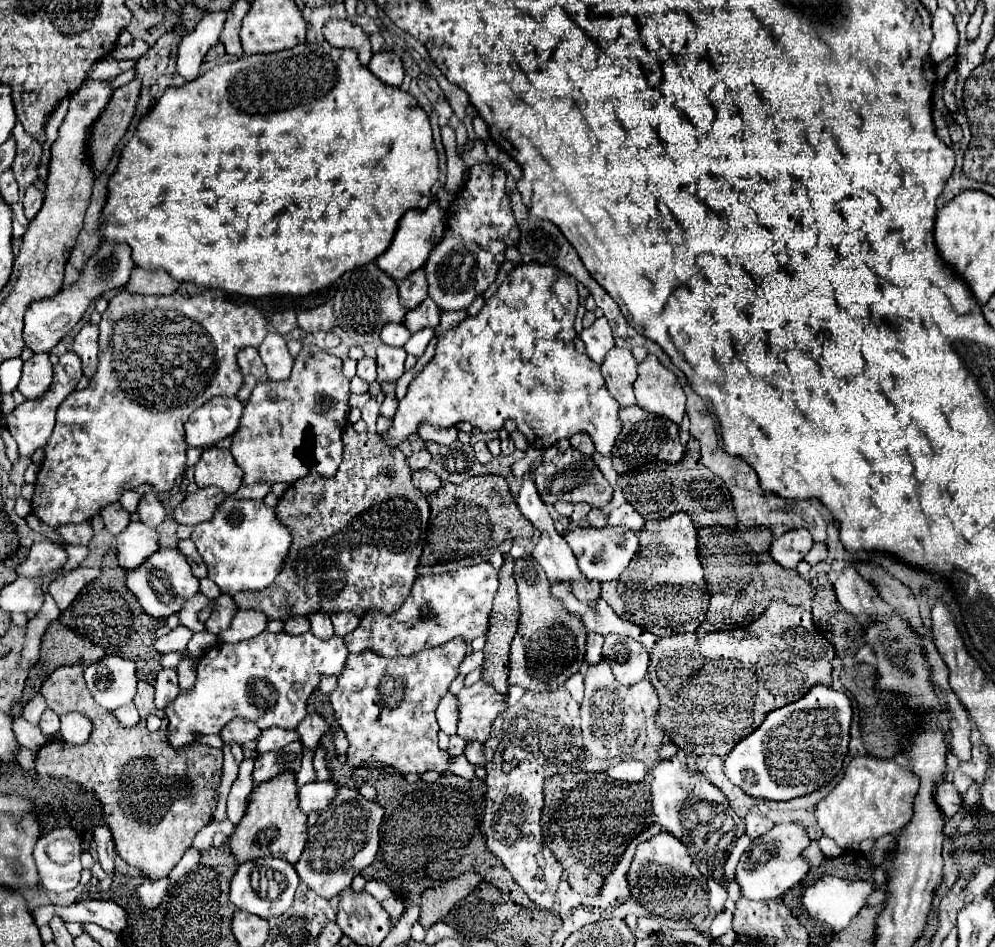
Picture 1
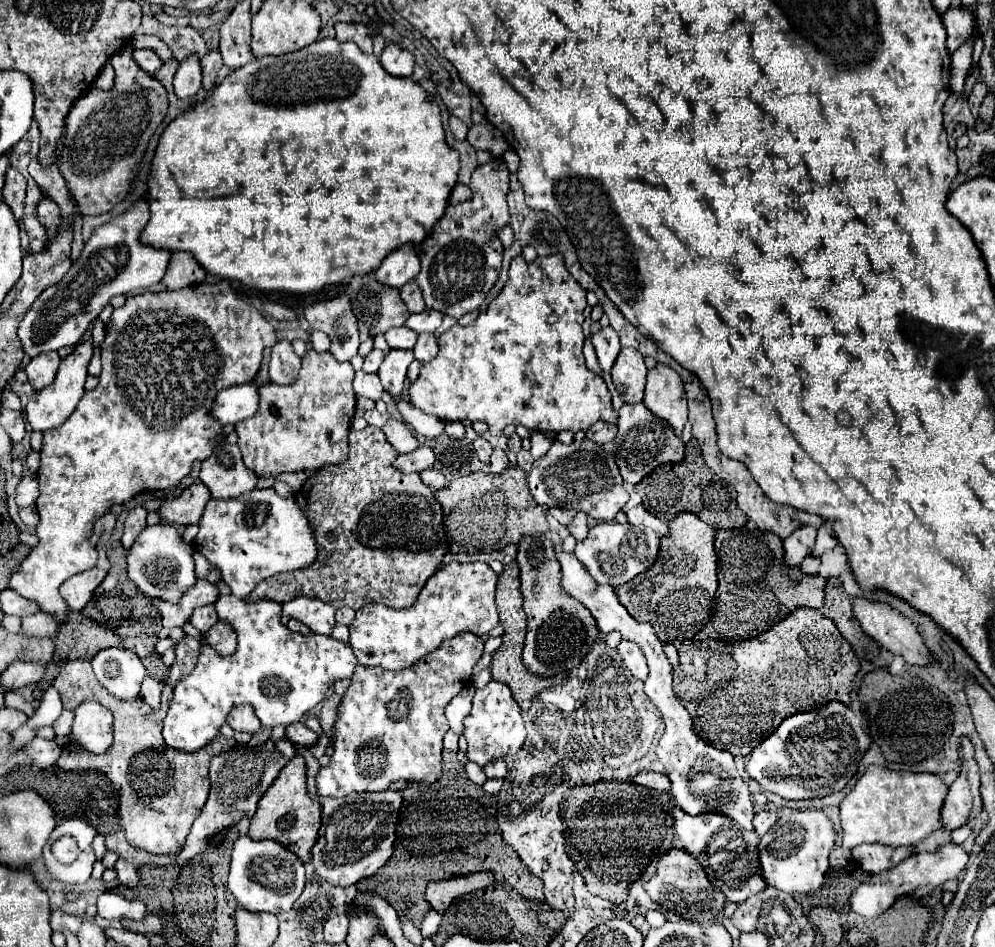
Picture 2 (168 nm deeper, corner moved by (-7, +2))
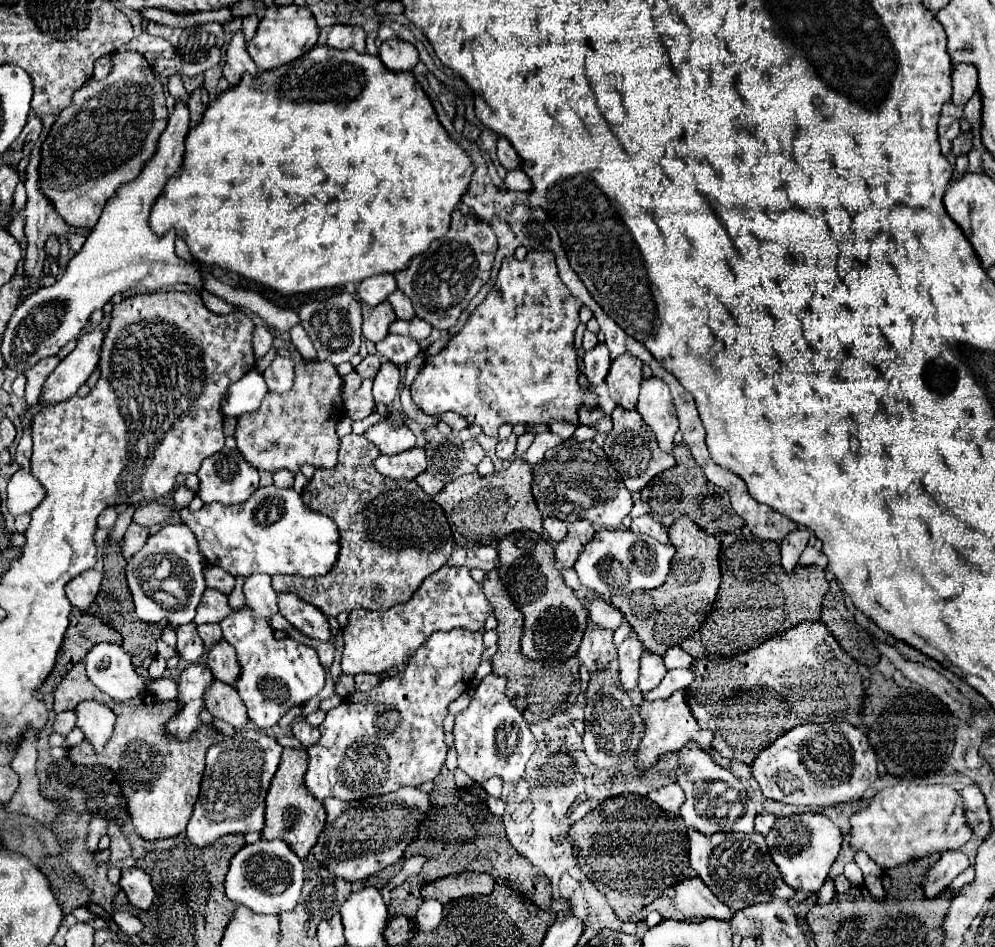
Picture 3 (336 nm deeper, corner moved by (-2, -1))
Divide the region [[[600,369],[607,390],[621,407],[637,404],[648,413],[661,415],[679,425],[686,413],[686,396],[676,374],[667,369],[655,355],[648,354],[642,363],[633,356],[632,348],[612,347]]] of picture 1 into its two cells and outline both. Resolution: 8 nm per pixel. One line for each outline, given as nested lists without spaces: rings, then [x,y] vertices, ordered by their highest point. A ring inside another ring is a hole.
[[[612,347],[600,369],[607,390],[621,407],[636,404],[634,382],[638,376],[638,361],[632,348]]]
[[[648,354],[642,363],[638,363],[634,395],[638,407],[677,425],[686,413],[686,396],[682,385],[673,370],[667,369],[655,355]]]

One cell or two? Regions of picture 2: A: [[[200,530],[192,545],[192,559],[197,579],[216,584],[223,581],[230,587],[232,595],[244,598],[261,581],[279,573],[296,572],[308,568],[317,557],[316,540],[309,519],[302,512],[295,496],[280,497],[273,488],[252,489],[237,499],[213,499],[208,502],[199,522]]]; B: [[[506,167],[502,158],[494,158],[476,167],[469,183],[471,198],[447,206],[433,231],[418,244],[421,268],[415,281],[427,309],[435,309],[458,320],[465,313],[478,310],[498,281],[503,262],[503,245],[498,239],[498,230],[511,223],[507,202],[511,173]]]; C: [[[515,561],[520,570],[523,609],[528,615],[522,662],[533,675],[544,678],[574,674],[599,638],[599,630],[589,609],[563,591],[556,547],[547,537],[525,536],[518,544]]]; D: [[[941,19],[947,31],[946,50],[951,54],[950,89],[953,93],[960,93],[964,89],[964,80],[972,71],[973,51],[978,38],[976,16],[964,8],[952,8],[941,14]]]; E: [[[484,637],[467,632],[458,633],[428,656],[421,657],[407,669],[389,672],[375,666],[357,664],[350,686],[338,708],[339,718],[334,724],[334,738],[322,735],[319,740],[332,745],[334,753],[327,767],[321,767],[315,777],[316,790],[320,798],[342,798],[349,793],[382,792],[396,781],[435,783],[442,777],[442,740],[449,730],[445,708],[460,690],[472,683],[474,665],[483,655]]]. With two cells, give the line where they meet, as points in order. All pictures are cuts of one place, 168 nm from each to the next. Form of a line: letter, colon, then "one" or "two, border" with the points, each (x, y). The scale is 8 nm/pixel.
A: two, border (193, 549), (195, 548), (219, 572), (221, 580)
B: one
C: one
D: two, border (975, 33), (962, 42), (950, 53)
E: one

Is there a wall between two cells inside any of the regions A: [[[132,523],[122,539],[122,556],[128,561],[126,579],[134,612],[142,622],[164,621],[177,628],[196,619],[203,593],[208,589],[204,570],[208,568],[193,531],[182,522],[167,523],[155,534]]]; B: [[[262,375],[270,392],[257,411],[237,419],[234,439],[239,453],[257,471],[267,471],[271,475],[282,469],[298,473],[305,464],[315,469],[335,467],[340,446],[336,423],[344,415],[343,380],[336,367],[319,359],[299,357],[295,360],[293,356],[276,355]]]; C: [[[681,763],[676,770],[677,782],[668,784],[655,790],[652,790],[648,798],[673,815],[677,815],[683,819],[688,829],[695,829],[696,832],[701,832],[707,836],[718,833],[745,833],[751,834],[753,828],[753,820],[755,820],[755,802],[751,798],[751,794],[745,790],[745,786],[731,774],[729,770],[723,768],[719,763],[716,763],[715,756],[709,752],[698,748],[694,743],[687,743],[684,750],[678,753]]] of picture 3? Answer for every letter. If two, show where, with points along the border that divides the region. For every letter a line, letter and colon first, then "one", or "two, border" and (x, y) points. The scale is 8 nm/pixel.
A: two, border (150, 534), (139, 548), (128, 561)
B: two, border (295, 360), (292, 386), (283, 393), (270, 391)
C: two, border (676, 782), (682, 789), (685, 797), (679, 809), (680, 816)

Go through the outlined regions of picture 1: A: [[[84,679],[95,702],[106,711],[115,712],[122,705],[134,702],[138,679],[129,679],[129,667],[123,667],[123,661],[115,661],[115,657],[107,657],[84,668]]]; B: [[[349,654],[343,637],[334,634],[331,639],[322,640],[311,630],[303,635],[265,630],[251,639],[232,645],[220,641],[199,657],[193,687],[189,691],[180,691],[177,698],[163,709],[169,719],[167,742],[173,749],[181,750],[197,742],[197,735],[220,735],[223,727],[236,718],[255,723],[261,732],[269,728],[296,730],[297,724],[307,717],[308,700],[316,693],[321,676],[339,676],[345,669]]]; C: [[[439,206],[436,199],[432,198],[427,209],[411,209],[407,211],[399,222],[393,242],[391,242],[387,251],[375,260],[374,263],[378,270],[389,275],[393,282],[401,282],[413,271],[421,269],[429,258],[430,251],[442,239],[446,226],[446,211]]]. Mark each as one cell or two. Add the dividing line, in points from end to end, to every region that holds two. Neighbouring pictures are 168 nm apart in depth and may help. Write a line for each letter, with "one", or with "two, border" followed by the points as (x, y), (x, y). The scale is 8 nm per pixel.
A: one
B: one
C: one

